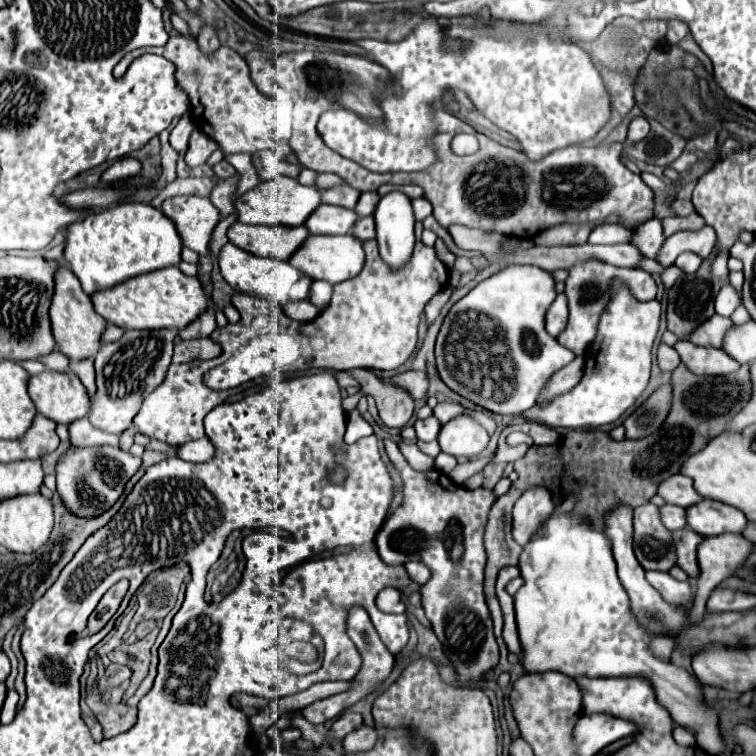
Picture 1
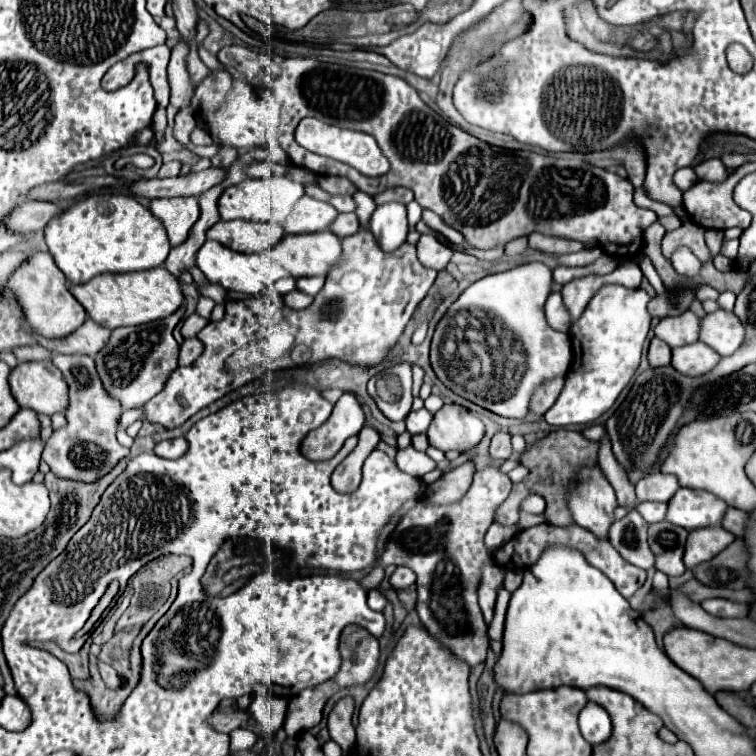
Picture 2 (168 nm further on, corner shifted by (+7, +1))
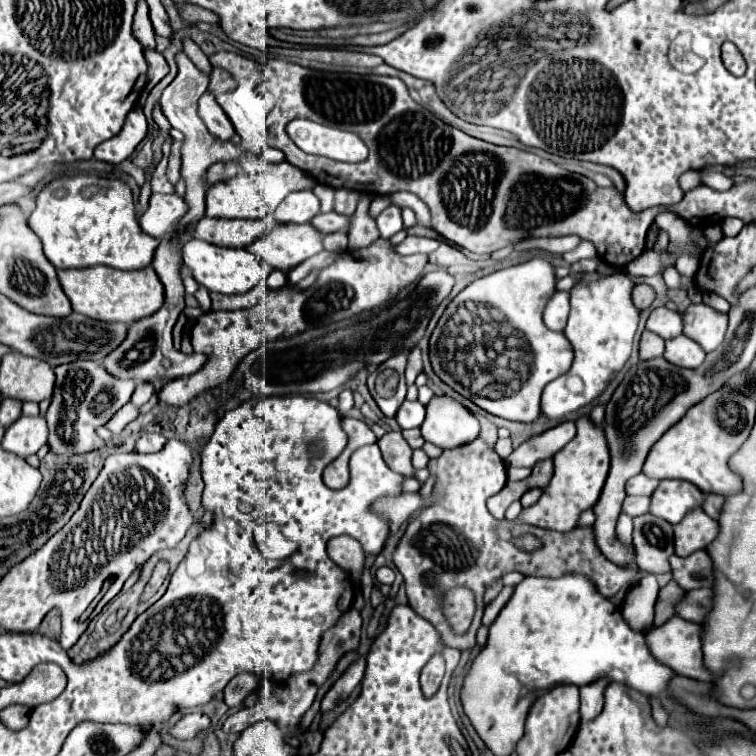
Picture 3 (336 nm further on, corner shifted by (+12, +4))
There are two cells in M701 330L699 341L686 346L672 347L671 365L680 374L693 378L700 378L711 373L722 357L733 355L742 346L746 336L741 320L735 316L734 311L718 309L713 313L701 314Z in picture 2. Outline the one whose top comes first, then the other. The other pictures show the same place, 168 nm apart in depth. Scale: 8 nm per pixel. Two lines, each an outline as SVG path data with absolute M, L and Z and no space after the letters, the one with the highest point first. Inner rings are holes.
M718 309L709 314L703 312L701 317L700 342L722 357L733 355L742 346L746 332L734 311Z
M697 341L686 346L672 347L671 365L684 376L700 378L711 373L721 358L707 344Z

